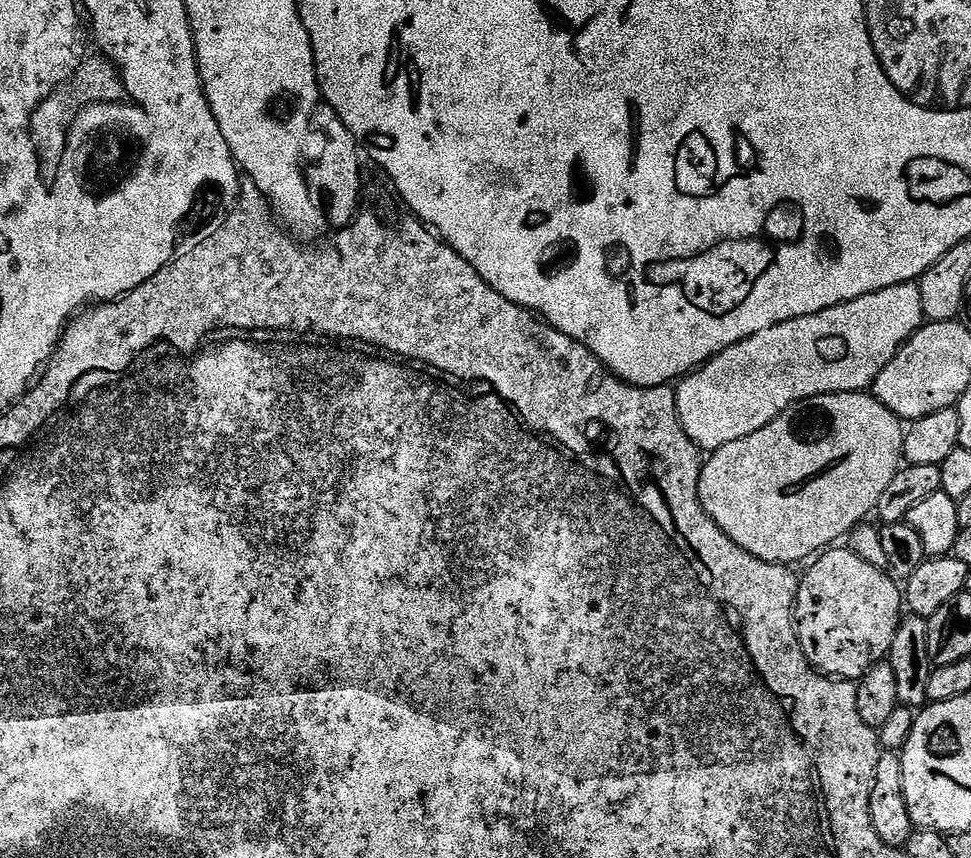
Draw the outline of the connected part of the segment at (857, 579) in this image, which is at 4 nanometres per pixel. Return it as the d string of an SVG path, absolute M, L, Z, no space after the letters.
M848 546L833 547L813 560L816 561L809 566L808 573L802 576L796 590L796 636L816 671L841 680L859 681L861 676L865 676L873 666L887 657L894 642L894 634L902 619L901 589L898 584L896 588L897 581L887 571L870 565Z

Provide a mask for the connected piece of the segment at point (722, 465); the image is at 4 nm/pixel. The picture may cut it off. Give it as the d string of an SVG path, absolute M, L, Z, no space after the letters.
M867 391L835 392L834 394L803 400L801 404L794 404L787 408L782 415L774 418L774 422L770 422L762 430L758 430L738 442L730 442L726 446L722 446L703 461L700 469L700 505L706 510L709 518L739 548L754 554L759 560L765 560L771 564L775 564L777 561L793 562L792 560L800 560L804 556L804 548L806 551L812 552L811 554L816 554L837 542L843 541L853 528L865 523L870 517L868 515L871 512L873 515L879 509L882 494L886 494L886 486L890 486L890 482L894 482L896 473L902 467L905 431L905 425L900 417L895 416L890 410L886 410L886 406L882 406L882 402L878 402L876 397Z

